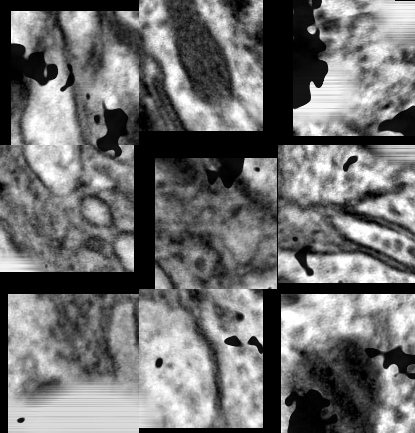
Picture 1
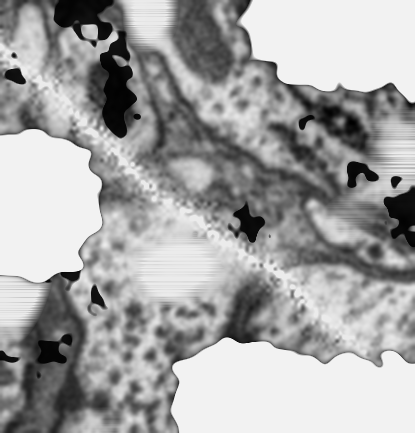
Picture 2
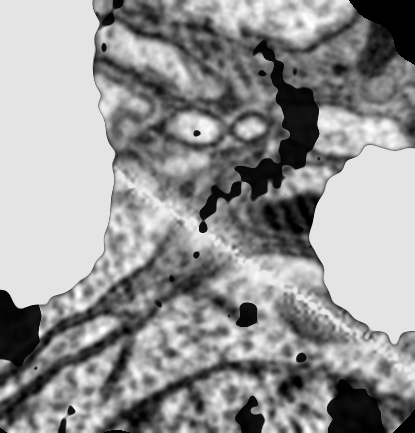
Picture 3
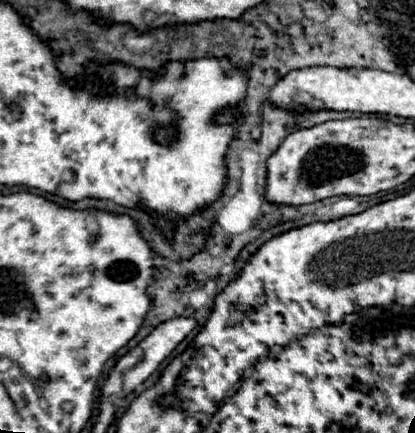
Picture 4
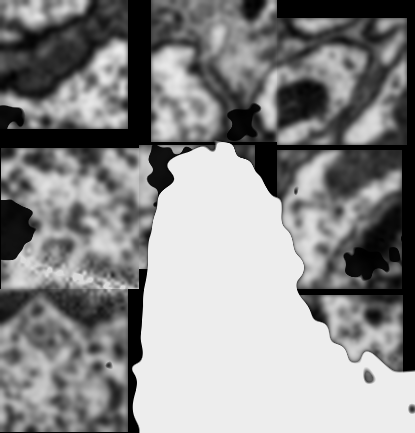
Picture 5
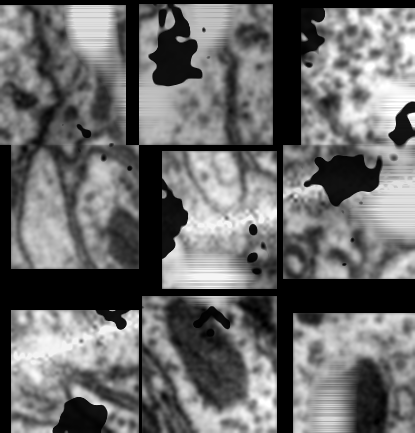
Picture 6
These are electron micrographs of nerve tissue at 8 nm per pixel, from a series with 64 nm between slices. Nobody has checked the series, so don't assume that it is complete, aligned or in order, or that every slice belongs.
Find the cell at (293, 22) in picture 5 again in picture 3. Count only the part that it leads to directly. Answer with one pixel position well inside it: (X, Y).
(376, 139)

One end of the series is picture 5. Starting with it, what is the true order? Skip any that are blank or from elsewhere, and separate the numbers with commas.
5, 2, 4, 6, 1, 3

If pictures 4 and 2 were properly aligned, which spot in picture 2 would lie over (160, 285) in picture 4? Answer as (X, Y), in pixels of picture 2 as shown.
(283, 250)

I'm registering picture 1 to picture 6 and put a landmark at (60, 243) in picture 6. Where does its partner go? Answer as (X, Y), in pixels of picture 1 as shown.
(62, 135)

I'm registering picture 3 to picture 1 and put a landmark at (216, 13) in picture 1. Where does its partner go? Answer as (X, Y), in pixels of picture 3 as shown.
(351, 361)

